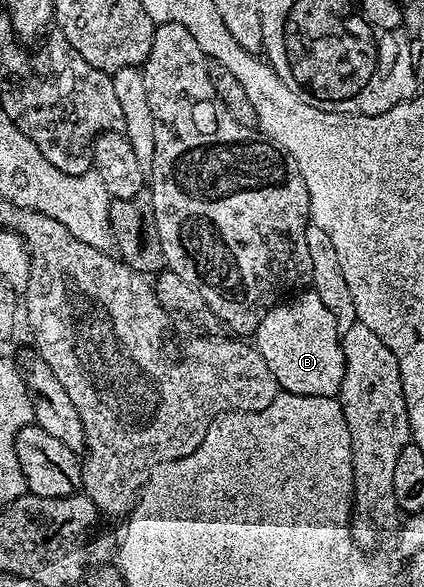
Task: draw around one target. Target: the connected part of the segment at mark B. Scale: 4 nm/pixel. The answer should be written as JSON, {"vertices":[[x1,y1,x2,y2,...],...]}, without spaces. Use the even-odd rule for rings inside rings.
{"vertices":[[304,289,268,310,254,332,254,346,262,361,266,361,266,369,274,373,277,388,281,392,337,398,344,376,341,338,342,333,330,309,322,305,322,297,318,297,314,290]]}

